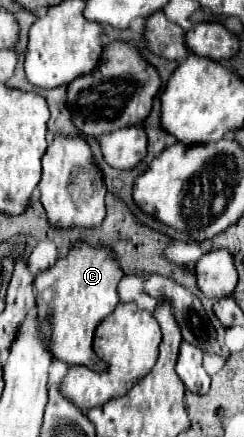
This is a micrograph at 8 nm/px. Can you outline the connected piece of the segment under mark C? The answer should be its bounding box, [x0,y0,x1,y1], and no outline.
[37,242,123,370]

